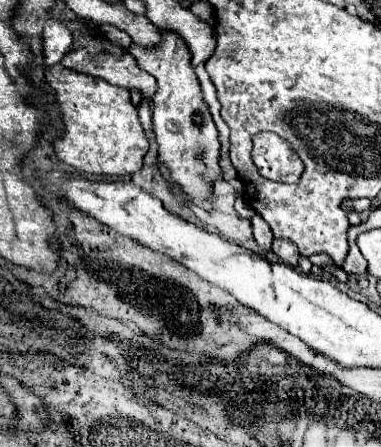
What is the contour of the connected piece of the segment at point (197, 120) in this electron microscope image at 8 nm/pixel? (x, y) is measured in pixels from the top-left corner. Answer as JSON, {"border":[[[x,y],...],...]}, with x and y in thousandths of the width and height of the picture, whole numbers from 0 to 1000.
{"border":[[[425,74],[430,92],[404,110],[341,101],[341,119],[362,145],[409,172],[415,195],[399,217],[399,289],[415,324],[415,365],[441,374],[446,409],[467,418],[467,441],[551,445],[567,405],[583,400],[572,289],[556,271],[546,235],[530,221],[520,172],[499,145],[499,119],[483,92],[457,74]]]}

